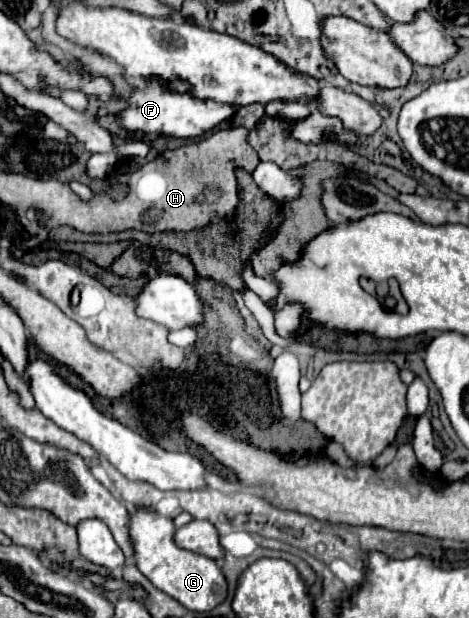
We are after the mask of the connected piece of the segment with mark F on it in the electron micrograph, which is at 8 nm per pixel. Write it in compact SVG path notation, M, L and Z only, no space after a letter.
M146 79L146 83L148 89L136 89L130 97L130 107L120 113L120 123L128 131L162 133L170 137L198 137L234 113L232 107L224 103L202 101L182 93L164 93L164 83L160 79Z

